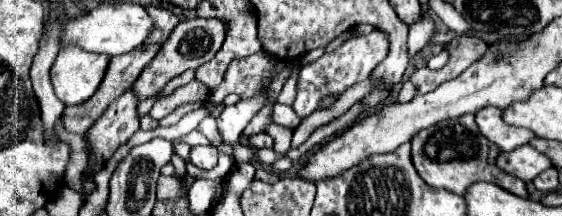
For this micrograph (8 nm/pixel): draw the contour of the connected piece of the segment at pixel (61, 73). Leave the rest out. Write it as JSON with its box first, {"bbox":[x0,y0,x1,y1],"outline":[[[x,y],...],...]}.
{"bbox":[50,48,108,106],"outline":[[[62,48],[50,70],[54,94],[66,106],[86,102],[104,78],[108,60],[104,54],[90,54],[82,48]]]}

